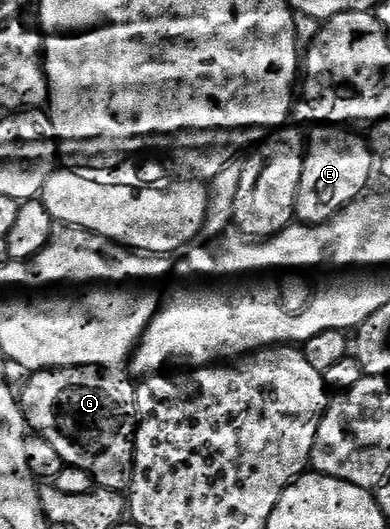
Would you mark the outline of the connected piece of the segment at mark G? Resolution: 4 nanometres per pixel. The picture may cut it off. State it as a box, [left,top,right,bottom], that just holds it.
[20,364,138,490]

